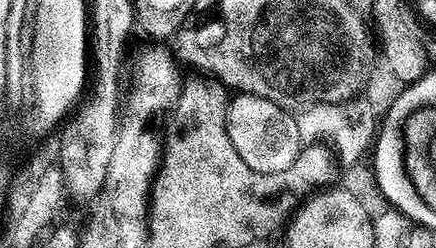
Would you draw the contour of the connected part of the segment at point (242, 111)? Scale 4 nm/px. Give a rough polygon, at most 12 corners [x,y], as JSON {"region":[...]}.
{"region":[[238,92],[228,136],[248,168],[284,172],[304,143],[297,117]]}

